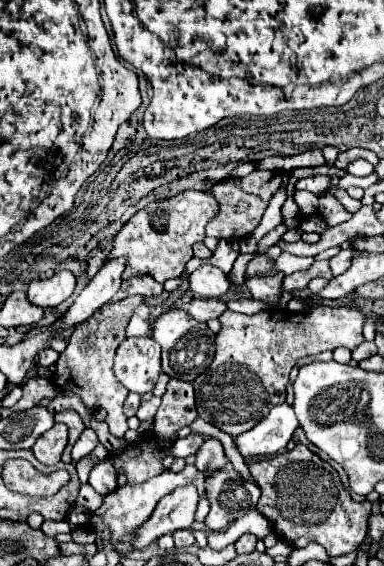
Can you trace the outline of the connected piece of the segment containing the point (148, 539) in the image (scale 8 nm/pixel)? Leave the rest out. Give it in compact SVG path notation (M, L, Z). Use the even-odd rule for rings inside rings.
M192 484L188 488L176 488L176 492L164 496L164 500L156 504L148 522L134 530L134 538L130 542L132 548L142 550L164 534L172 534L180 528L190 528L194 522L196 506L198 492L192 488Z

